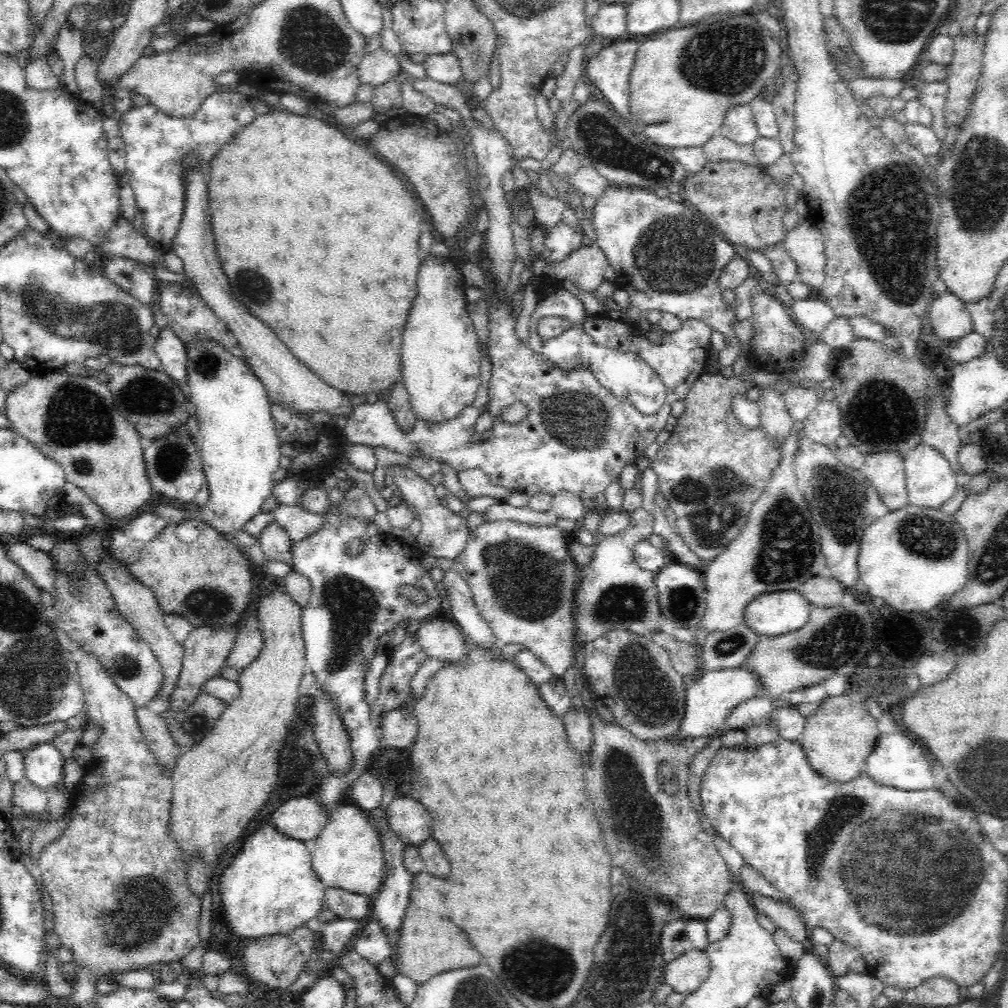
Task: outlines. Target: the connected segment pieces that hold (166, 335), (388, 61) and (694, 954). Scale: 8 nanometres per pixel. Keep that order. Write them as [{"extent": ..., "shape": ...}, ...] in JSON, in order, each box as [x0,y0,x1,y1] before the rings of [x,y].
[{"extent":[156,326,188,388],"shape":[[[164,326],[160,336],[156,338],[156,354],[162,362],[162,370],[174,380],[178,382],[178,386],[186,388],[186,364],[188,364],[188,356],[186,356],[188,348],[186,344],[176,336],[176,332],[170,326]]]},{"extent":[358,48,404,88],"shape":[[[384,48],[376,50],[374,54],[366,54],[358,66],[358,82],[360,86],[378,88],[386,82],[398,82],[404,74],[398,58]]]},{"extent":[666,950,710,996],"shape":[[[690,950],[668,964],[666,990],[682,992],[684,996],[696,992],[710,978],[710,958],[702,950]]]}]

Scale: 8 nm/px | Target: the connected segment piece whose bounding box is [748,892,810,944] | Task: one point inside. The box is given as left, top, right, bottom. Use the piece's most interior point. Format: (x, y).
(786, 918)

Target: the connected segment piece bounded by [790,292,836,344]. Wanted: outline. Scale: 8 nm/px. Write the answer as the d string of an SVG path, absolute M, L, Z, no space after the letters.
M814 292L808 298L794 302L790 306L790 312L796 318L796 324L800 324L800 328L808 332L810 344L820 342L824 326L836 318L836 312Z

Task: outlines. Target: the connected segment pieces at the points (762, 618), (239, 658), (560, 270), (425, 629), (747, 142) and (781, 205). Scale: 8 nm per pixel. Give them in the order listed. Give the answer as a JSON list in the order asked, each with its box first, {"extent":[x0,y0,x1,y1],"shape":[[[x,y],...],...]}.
[{"extent":[746,590,810,636],"shape":[[[796,590],[770,592],[758,596],[746,608],[746,624],[758,636],[786,636],[798,632],[810,620],[810,602]]]},{"extent":[226,618,262,672],"shape":[[[248,618],[246,626],[240,624],[238,640],[234,648],[230,650],[230,656],[226,658],[226,666],[234,668],[236,672],[242,672],[248,664],[252,664],[262,652],[262,632],[256,618]]]},{"extent":[534,244,608,294],"shape":[[[584,244],[582,248],[572,252],[566,260],[562,260],[556,268],[546,264],[546,260],[538,256],[538,260],[534,260],[534,274],[558,276],[560,280],[570,280],[580,292],[594,294],[604,282],[606,266],[608,266],[608,258],[598,244],[596,246]]]},{"extent":[416,618,466,664],"shape":[[[432,618],[422,622],[416,640],[428,658],[458,664],[466,656],[464,634],[452,620]]]},{"extent":[720,106,760,146],"shape":[[[738,106],[730,110],[720,134],[736,146],[756,146],[756,142],[760,142],[760,132],[758,132],[752,108]]]},{"extent":[680,160,788,252],"shape":[[[730,160],[708,164],[700,174],[686,176],[680,196],[682,204],[694,206],[726,242],[742,252],[746,246],[760,250],[766,244],[782,242],[788,232],[782,224],[782,218],[788,212],[786,196],[770,174],[758,166],[744,166]]]}]

